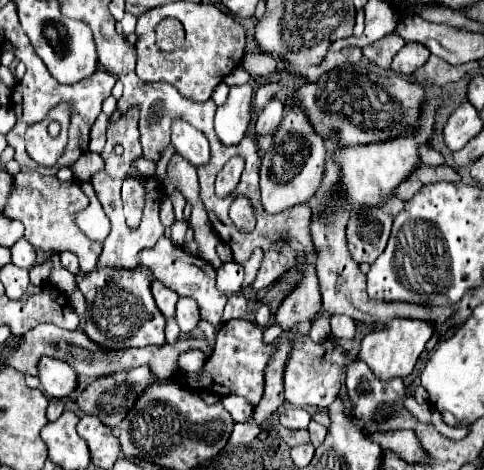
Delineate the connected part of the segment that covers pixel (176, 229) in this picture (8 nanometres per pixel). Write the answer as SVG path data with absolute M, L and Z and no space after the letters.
M174 222L170 228L170 240L174 246L182 246L184 244L184 234L188 230L186 222Z

